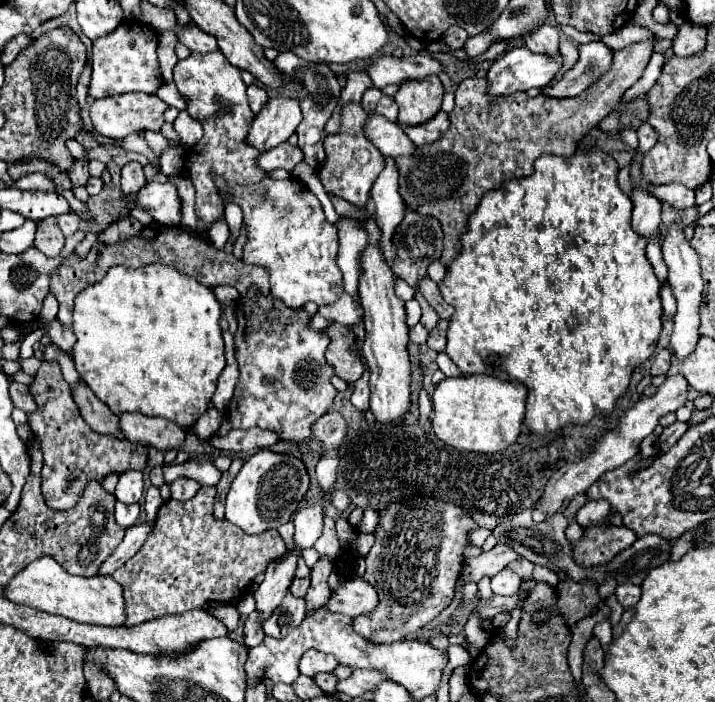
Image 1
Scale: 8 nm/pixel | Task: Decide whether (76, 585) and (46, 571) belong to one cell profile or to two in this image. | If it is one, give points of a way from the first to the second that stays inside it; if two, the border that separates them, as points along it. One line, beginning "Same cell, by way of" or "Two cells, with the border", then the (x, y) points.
Same cell, by way of (61, 577)

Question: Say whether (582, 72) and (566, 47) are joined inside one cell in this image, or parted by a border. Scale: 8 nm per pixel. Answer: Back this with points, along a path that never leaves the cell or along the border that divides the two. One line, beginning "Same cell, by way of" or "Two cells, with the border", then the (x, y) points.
Two cells, with the border (543, 90), (559, 82), (562, 76), (576, 65), (576, 62), (580, 59), (580, 52), (577, 47)

